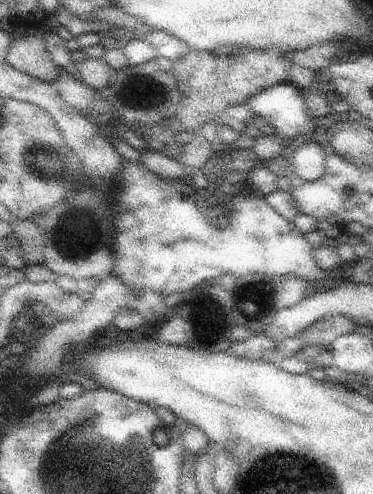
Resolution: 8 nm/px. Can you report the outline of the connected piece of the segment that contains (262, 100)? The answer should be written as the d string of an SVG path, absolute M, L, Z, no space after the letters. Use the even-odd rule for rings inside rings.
M289 81L271 85L247 101L251 109L275 127L275 135L295 139L305 133L309 139L317 129L303 93Z

